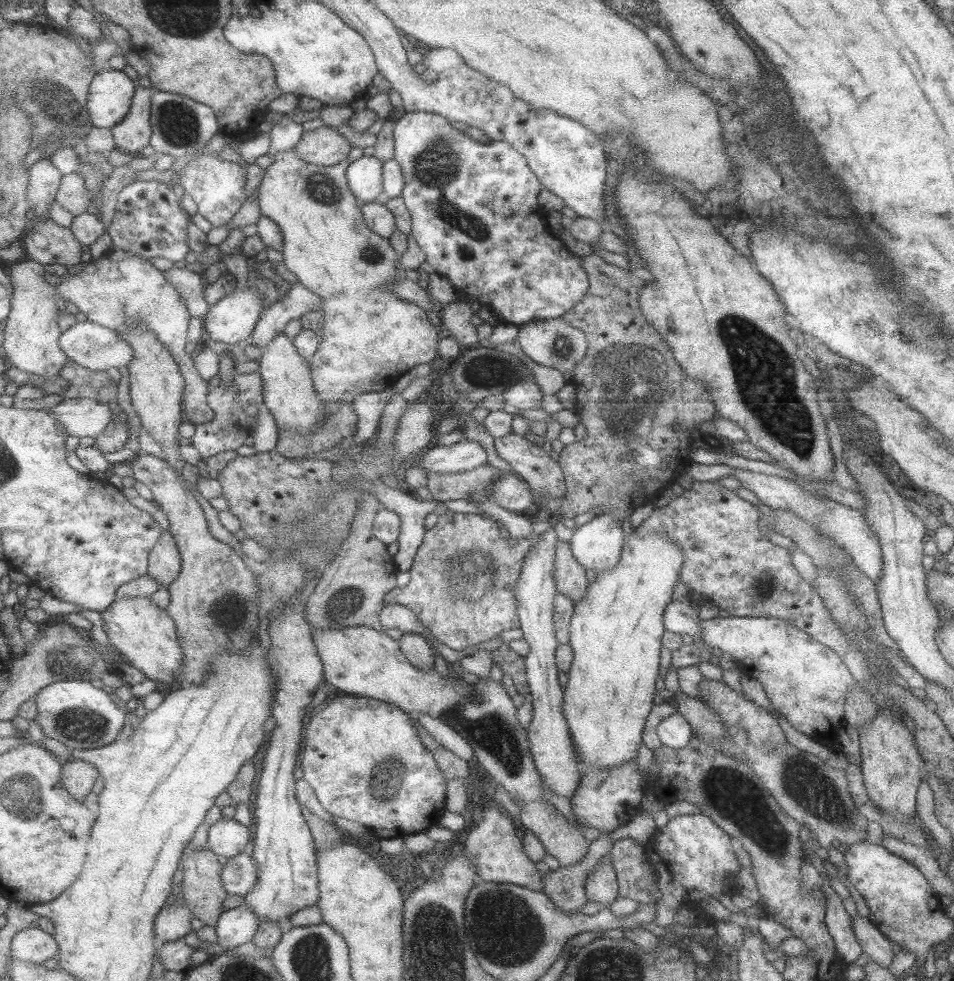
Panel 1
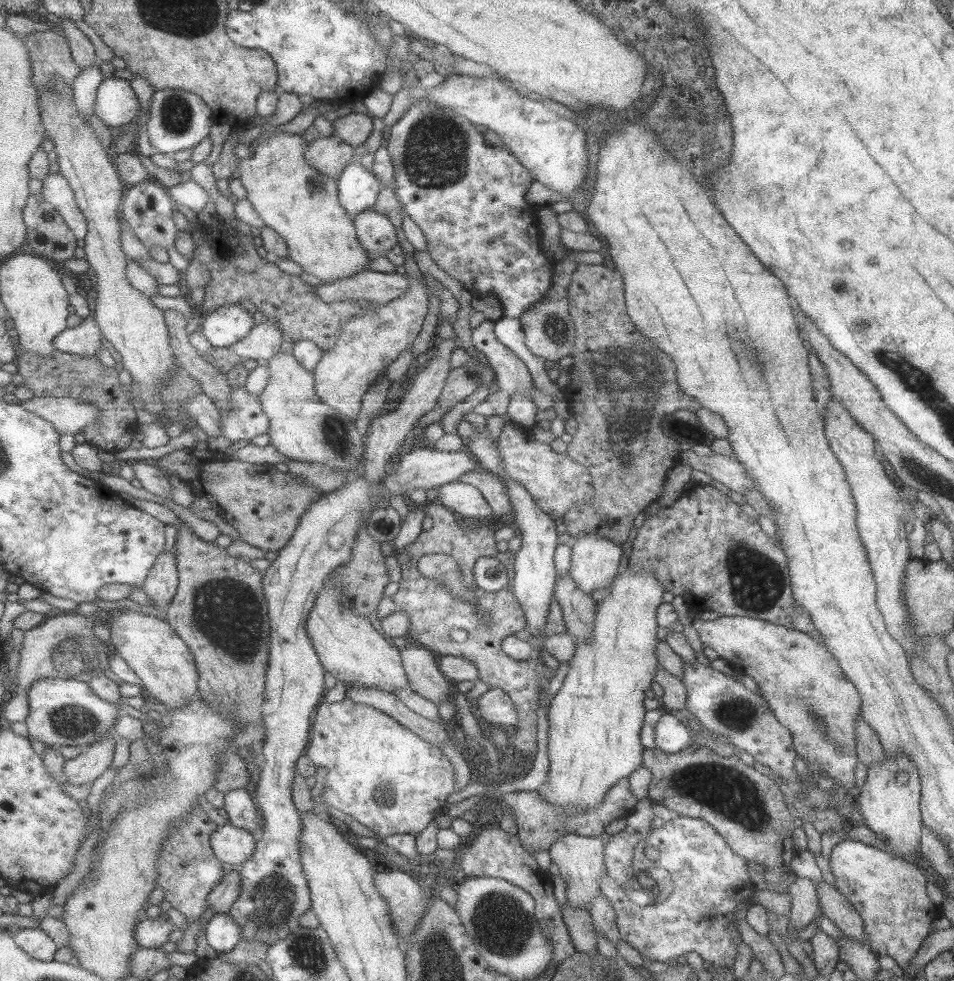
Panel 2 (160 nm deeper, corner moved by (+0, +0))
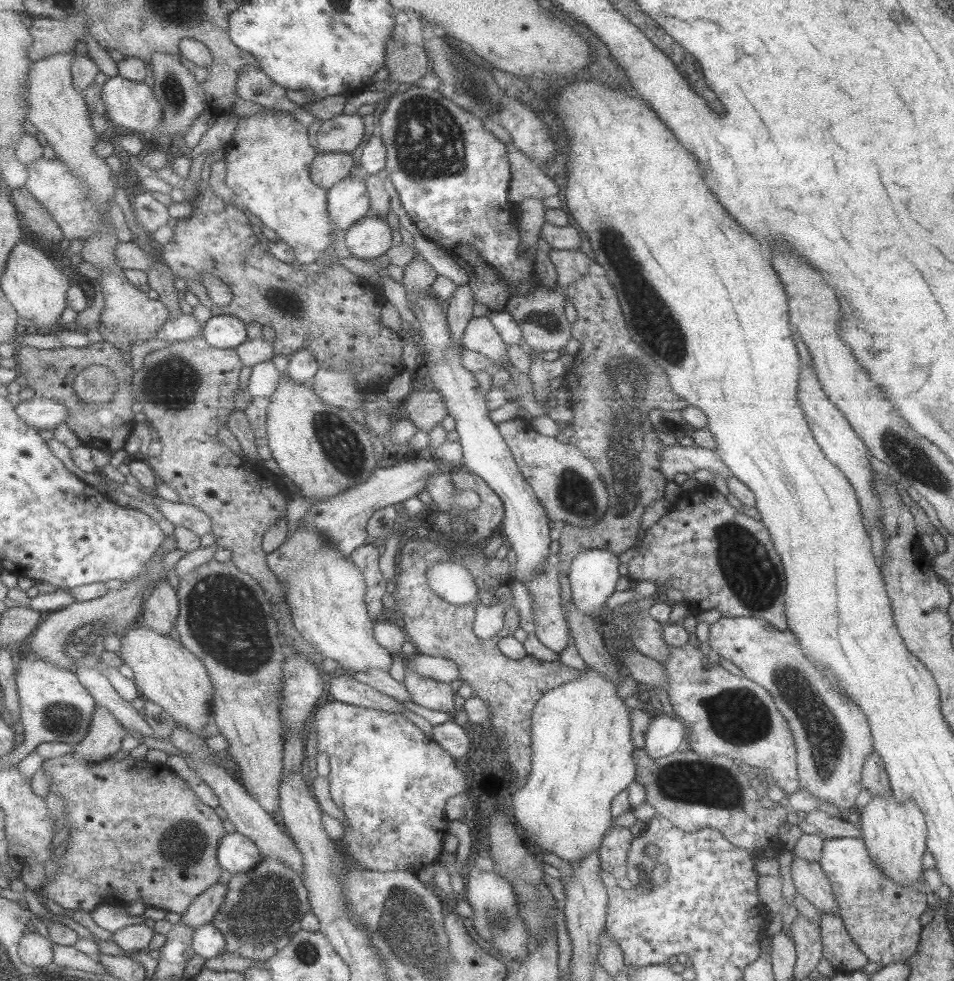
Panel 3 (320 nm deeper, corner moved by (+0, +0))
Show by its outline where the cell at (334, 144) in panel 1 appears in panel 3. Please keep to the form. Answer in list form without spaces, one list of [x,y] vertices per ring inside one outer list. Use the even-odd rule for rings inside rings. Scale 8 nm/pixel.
[[[319,152],[316,160],[312,162],[313,183],[330,191],[352,174],[355,164],[355,158],[351,153]]]

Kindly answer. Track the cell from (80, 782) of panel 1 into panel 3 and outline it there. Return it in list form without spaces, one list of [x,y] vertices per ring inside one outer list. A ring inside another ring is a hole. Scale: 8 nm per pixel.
[[[96,706],[92,725],[87,736],[75,744],[75,750],[86,763],[103,762],[121,750],[123,738],[127,736],[121,721],[106,706]]]

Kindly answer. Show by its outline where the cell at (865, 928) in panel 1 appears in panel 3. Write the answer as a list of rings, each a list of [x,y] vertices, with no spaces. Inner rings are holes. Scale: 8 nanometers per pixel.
[[[793,853],[790,873],[796,892],[817,910],[823,913],[837,912],[838,906],[833,900],[829,881],[818,862],[801,859]]]

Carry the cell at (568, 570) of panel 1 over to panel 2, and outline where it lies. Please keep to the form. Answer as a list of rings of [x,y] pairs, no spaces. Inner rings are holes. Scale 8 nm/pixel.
[[[569,572],[557,577],[553,598],[561,607],[566,632],[576,640],[576,644],[590,640],[597,602],[577,588]]]

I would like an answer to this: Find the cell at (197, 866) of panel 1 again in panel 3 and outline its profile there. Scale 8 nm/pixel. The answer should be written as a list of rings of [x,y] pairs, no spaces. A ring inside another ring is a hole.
[[[71,751],[57,758],[44,759],[41,765],[44,772],[50,774],[51,784],[50,792],[56,794],[64,800],[63,824],[67,824],[69,833],[67,833],[66,851],[57,858],[59,870],[53,875],[44,886],[44,894],[52,898],[67,910],[84,910],[92,912],[94,908],[103,903],[112,905],[129,905],[131,902],[141,900],[147,907],[164,909],[165,911],[177,912],[181,915],[200,897],[206,890],[215,886],[221,880],[223,869],[220,865],[218,852],[221,841],[227,836],[228,828],[224,825],[223,818],[217,814],[215,808],[207,806],[195,792],[189,787],[189,784],[178,778],[176,774],[169,770],[169,767],[163,760],[154,760],[148,757],[131,757],[130,755],[122,759],[115,759],[115,756],[106,758],[103,762],[86,763],[80,759],[77,751]]]

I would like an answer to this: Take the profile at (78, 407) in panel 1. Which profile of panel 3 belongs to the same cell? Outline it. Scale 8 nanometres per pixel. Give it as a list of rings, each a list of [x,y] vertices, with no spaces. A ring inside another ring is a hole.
[[[33,397],[16,406],[21,420],[39,429],[52,429],[67,420],[67,408],[55,398]]]

